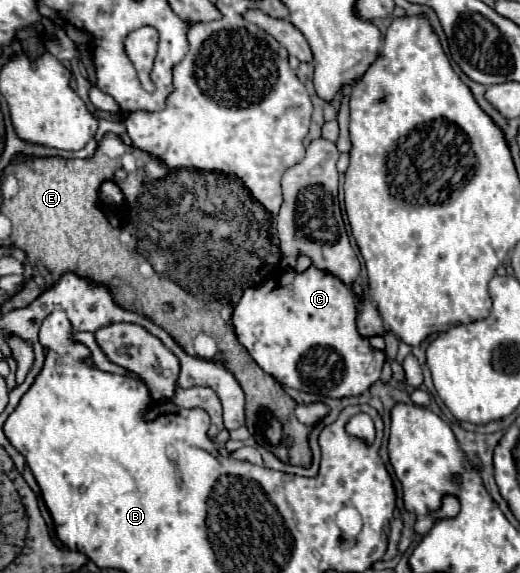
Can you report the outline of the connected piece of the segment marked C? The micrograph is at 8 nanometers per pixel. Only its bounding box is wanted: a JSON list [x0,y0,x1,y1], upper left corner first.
[233,266,385,398]

